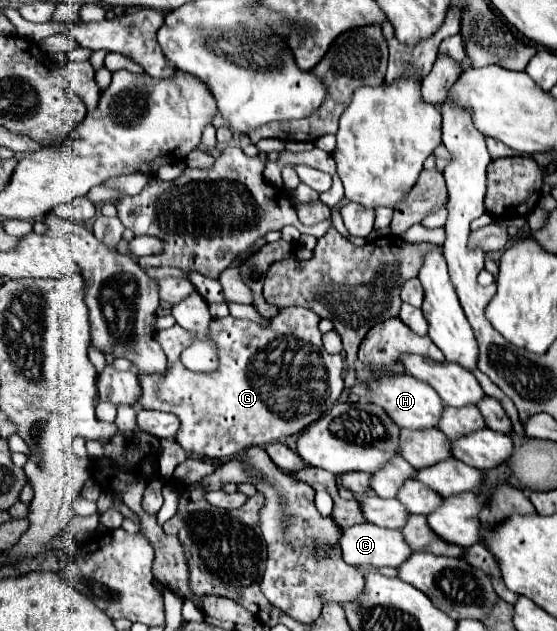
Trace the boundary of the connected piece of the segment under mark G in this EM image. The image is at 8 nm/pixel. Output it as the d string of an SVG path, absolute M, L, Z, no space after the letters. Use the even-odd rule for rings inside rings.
M283 307L275 317L269 319L267 325L247 319L233 319L231 315L213 319L209 325L209 337L217 345L219 369L211 373L189 371L179 359L181 351L195 341L195 333L187 333L187 329L181 325L159 331L155 339L167 355L167 371L161 375L157 385L151 381L151 393L141 391L135 405L141 409L175 413L183 423L183 427L177 431L177 443L189 451L201 451L205 457L231 457L247 447L263 447L279 441L285 435L295 435L331 409L343 391L343 357L331 355L323 349L321 331L317 329L319 321L321 319L311 313L311 309L303 307Z

